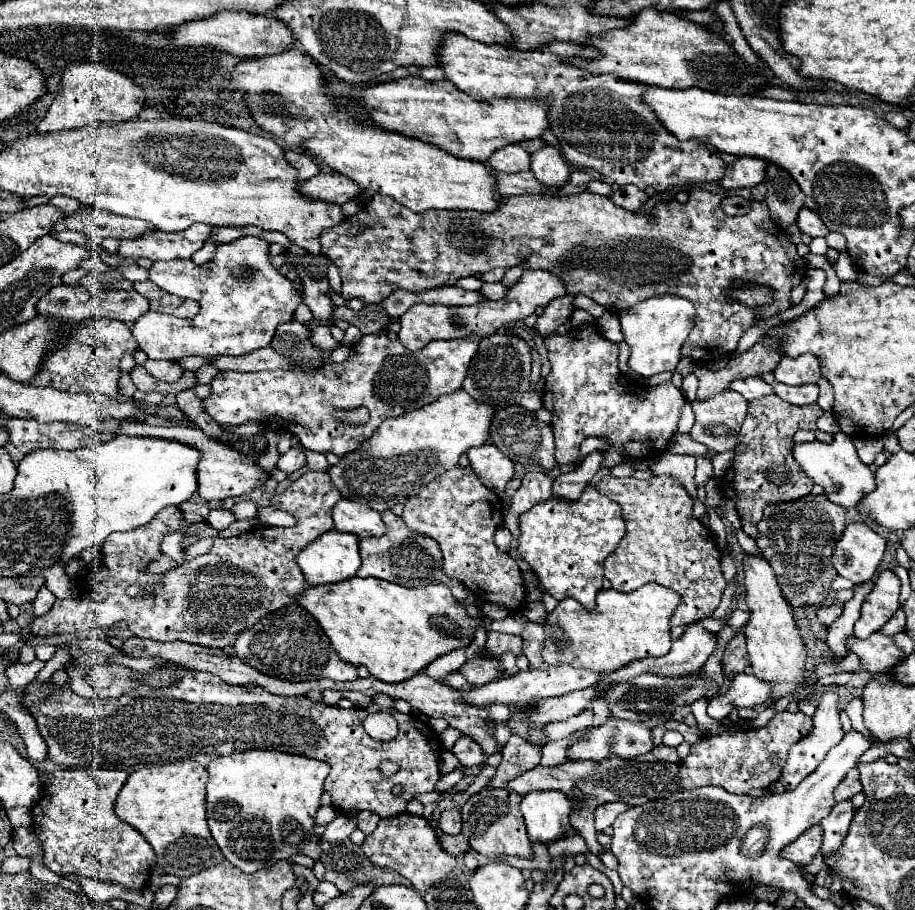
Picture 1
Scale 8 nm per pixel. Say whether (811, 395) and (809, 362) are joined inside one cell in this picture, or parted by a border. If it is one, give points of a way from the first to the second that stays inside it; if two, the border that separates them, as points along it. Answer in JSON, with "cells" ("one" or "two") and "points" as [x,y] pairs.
{"cells":"two","points":[[772,373],[777,382],[782,382],[783,384],[788,384],[789,386],[800,386],[803,384],[817,383]]}

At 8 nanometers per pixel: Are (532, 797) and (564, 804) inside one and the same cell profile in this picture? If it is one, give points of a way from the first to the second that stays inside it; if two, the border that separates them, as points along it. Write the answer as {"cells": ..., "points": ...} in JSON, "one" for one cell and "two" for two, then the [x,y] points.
{"cells":"one","points":[[548,802]]}

